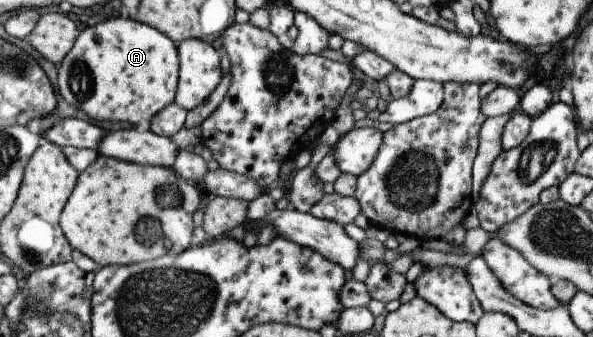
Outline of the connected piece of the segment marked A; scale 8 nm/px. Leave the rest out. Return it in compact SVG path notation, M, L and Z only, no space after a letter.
M114 18L107 19L101 23L96 23L92 26L85 28L75 38L73 47L65 54L65 57L57 65L56 70L56 82L57 89L60 96L75 109L83 111L83 113L91 119L105 121L125 121L125 123L131 123L131 125L137 125L139 121L150 121L160 109L163 109L166 105L169 105L174 101L174 93L176 90L176 83L178 78L178 55L176 52L176 43L165 37L160 31L157 31L154 27L141 22L132 20L131 18Z

